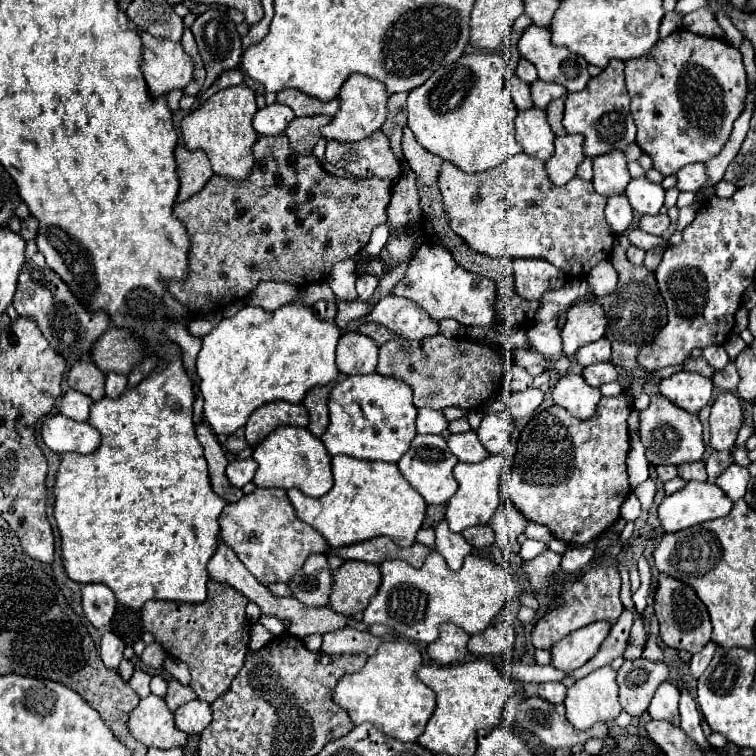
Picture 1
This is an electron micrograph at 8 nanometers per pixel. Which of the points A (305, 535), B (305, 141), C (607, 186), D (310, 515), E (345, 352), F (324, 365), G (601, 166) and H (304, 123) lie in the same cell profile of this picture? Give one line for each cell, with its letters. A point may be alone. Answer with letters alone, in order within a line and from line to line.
A
B H
C G
D
E
F

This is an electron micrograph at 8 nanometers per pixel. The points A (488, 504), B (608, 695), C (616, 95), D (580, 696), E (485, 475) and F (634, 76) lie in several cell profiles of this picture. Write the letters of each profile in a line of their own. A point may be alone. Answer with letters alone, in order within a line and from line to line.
A E
B D
C
F

